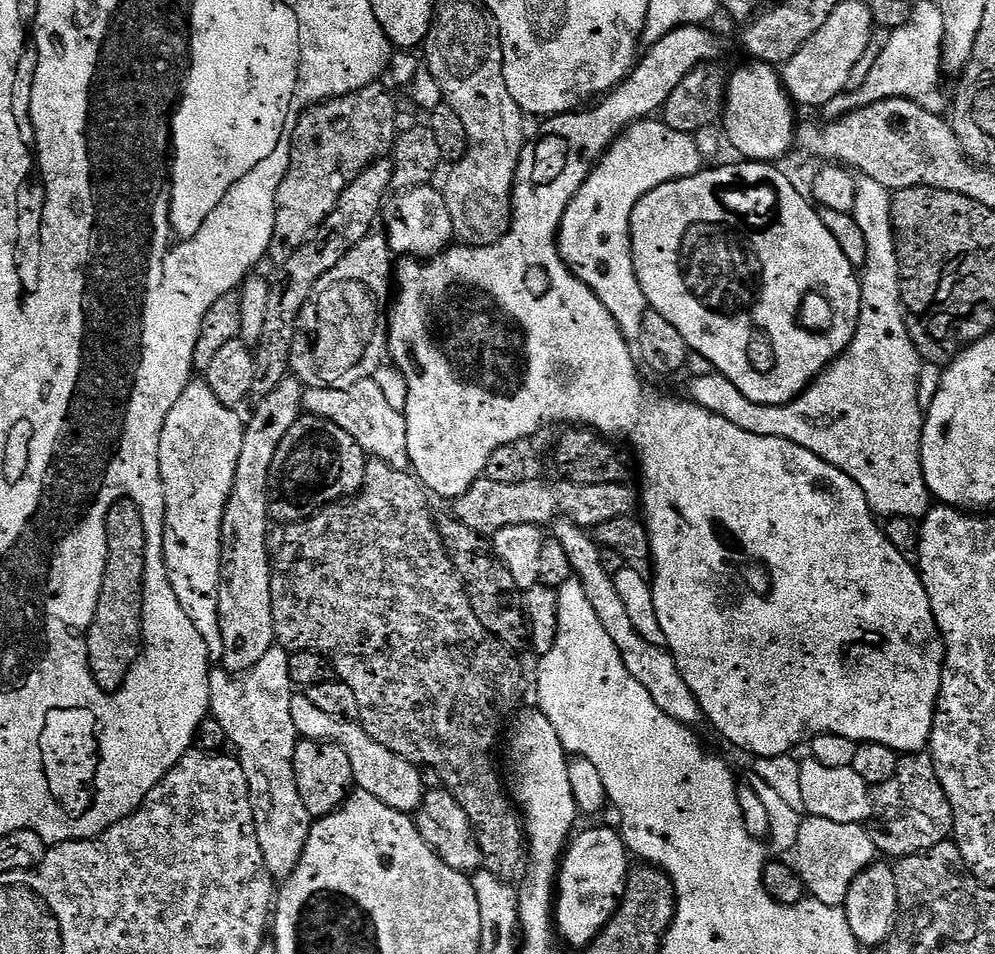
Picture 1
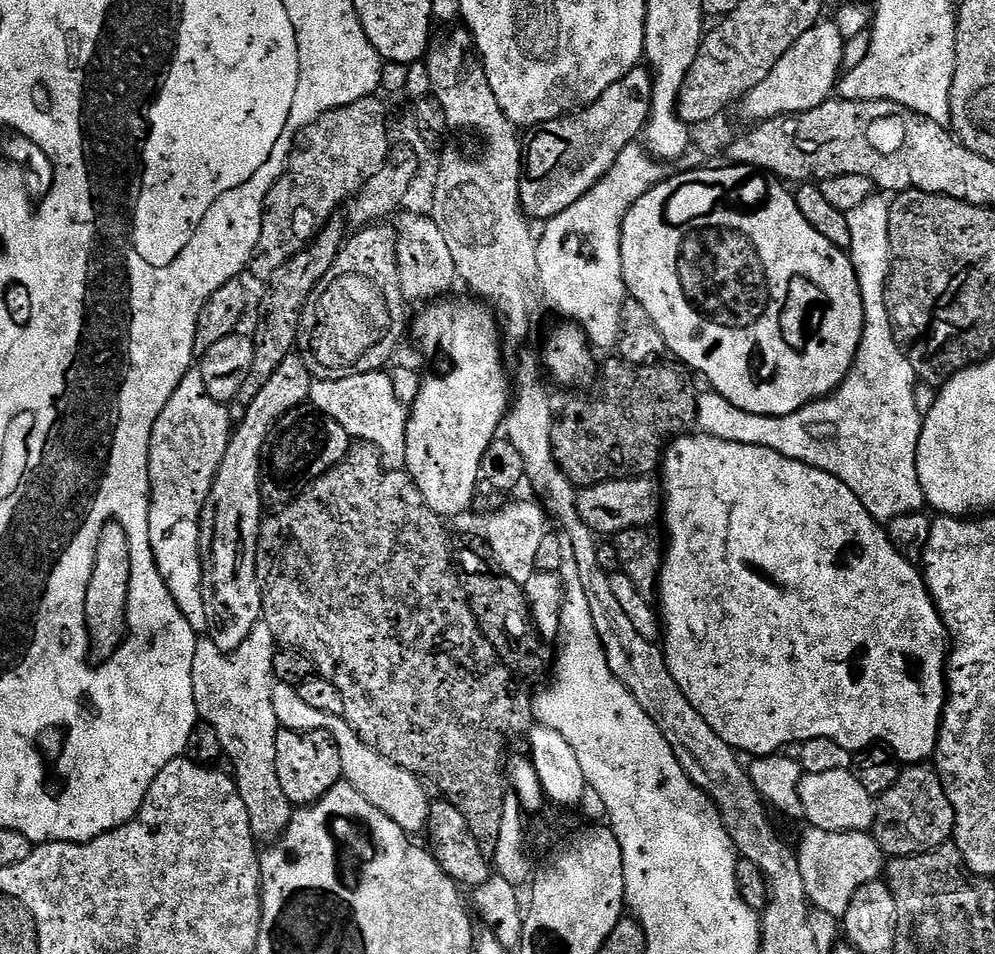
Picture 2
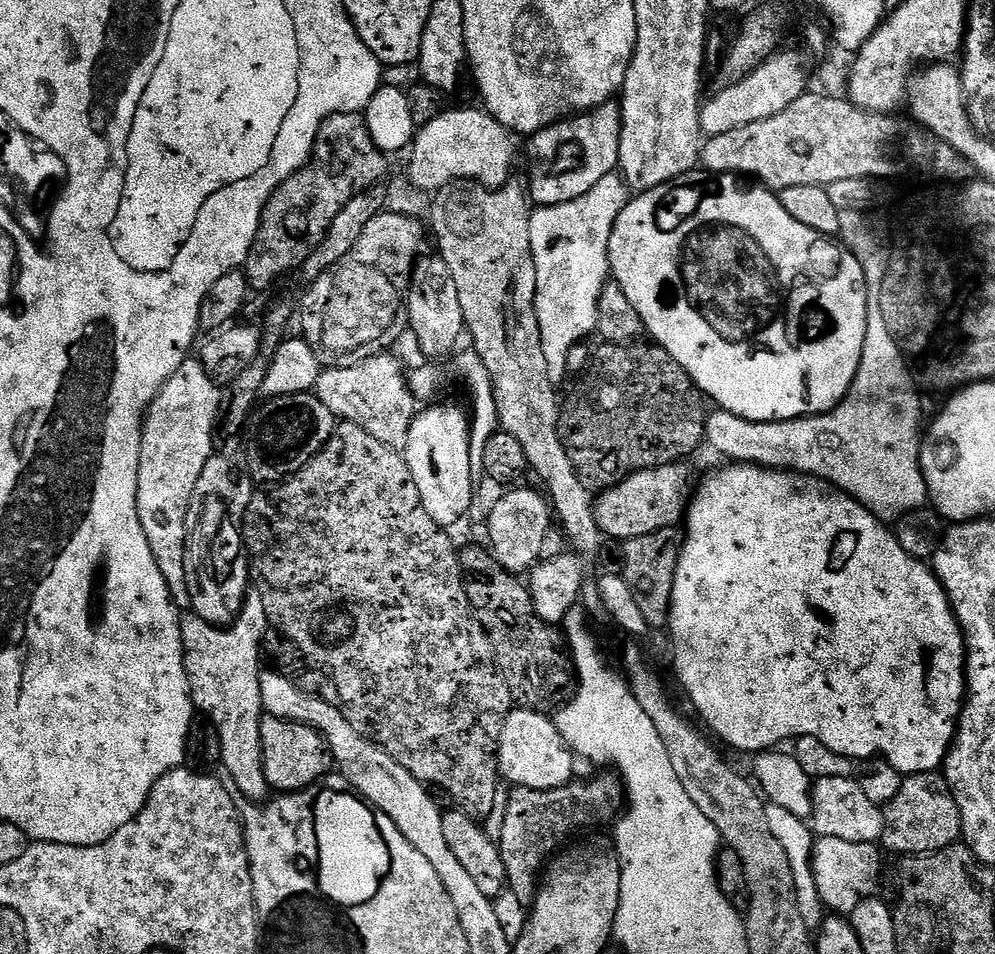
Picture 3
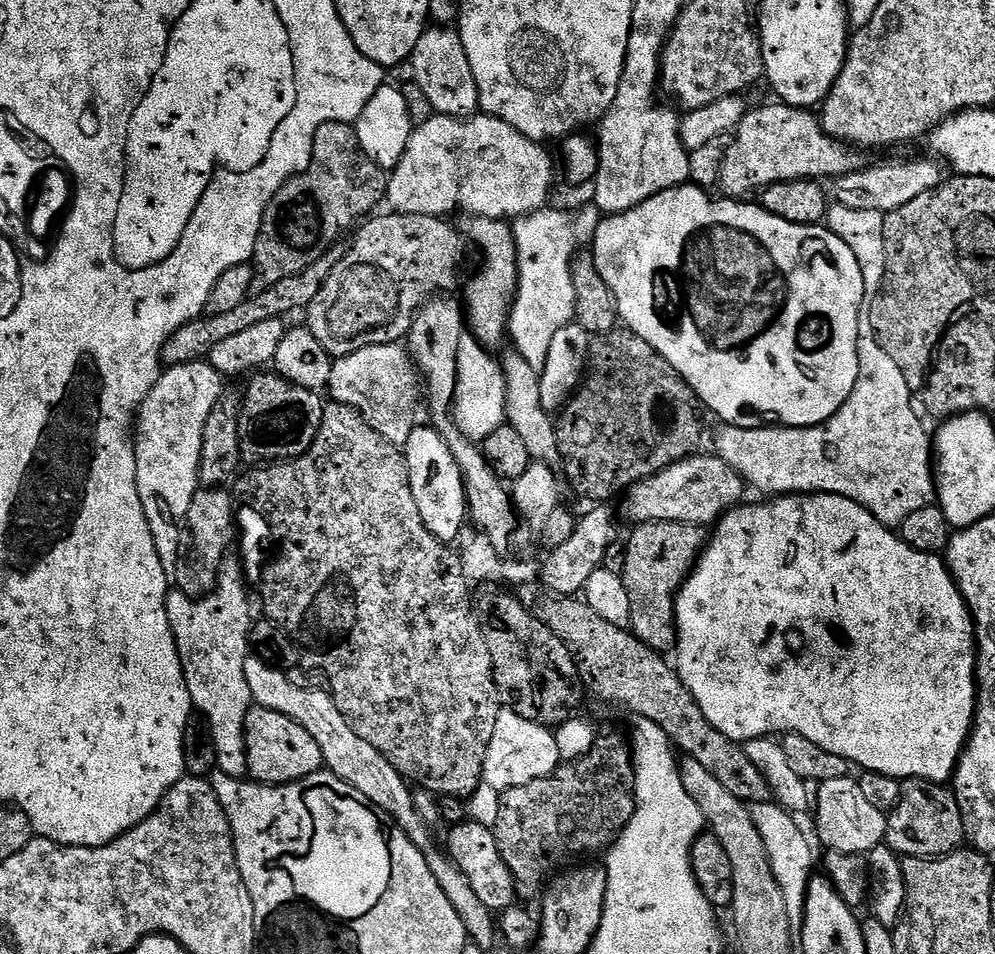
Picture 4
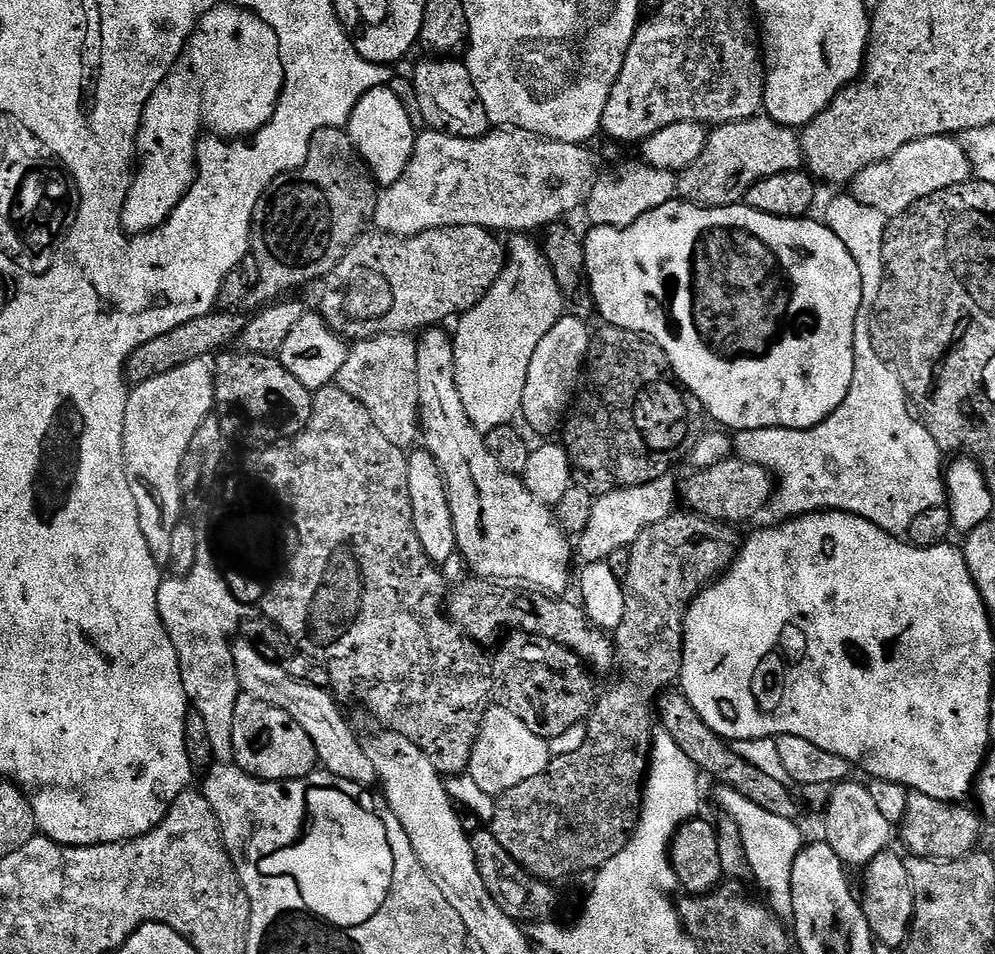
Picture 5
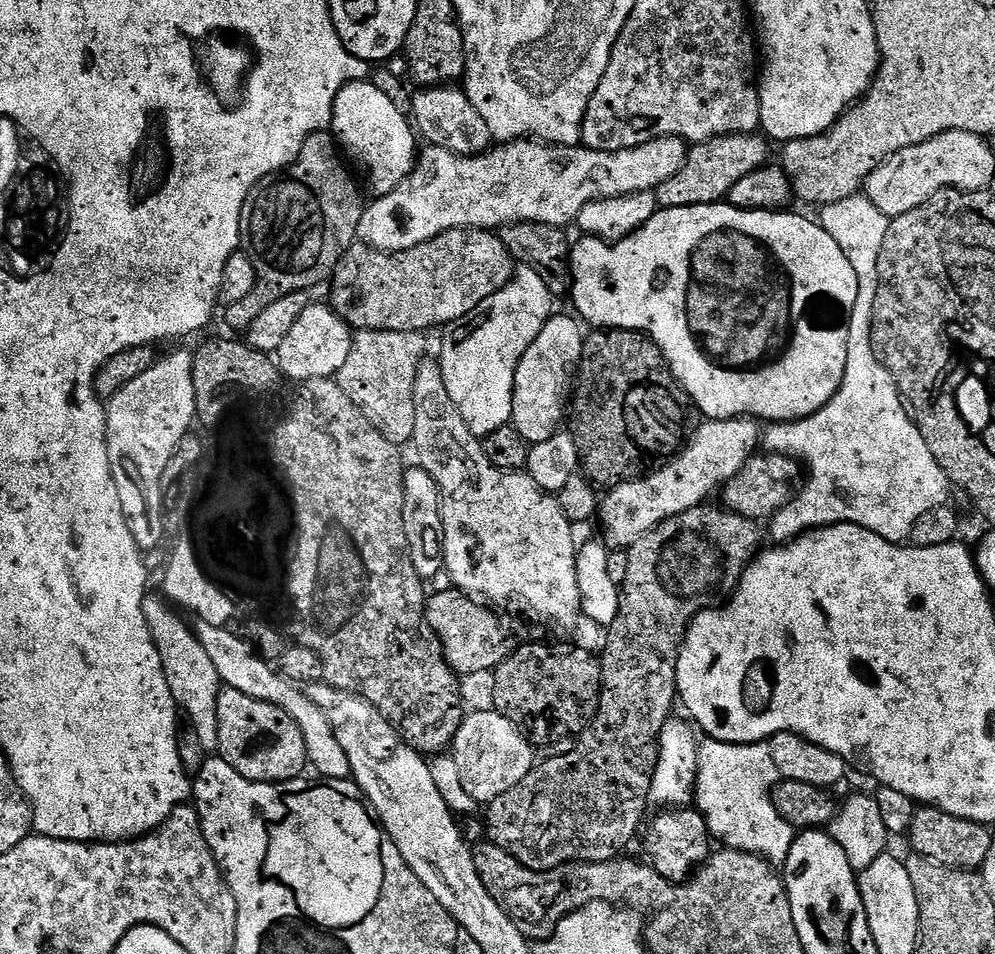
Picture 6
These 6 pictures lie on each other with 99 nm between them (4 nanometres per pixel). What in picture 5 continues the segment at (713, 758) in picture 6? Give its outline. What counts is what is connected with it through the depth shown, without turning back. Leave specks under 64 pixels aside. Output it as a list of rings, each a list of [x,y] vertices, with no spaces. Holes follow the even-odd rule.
[[[719,787],[718,800],[724,814],[735,823],[743,843],[745,861],[754,872],[761,888],[768,894],[767,904],[780,920],[790,922],[793,918],[793,866],[803,848],[806,838],[802,836],[798,824],[781,818],[762,806],[738,794],[733,788]]]

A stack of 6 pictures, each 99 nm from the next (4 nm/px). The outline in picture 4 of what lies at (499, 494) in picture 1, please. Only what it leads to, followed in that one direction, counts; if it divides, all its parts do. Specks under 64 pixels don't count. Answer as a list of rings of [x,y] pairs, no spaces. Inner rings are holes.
[[[697,454],[666,466],[658,474],[638,482],[623,493],[624,512],[633,525],[654,522],[686,522],[712,526],[720,517],[737,507],[745,499],[746,485],[722,458],[715,454]]]

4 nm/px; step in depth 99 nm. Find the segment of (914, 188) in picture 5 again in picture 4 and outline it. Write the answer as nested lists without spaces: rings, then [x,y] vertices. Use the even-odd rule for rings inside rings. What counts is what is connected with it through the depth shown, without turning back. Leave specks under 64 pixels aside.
[[[896,160],[893,164],[876,164],[873,168],[865,166],[858,172],[839,177],[835,181],[835,203],[850,206],[850,210],[878,210],[885,214],[898,210],[906,206],[906,202],[914,202],[918,194],[926,194],[939,186],[941,165],[932,160]]]

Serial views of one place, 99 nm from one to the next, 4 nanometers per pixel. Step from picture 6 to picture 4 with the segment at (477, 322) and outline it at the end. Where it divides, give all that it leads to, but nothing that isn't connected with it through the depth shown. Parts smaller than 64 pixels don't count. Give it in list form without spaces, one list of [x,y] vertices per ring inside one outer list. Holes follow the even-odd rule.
[[[545,206],[539,212],[531,212],[528,216],[519,217],[513,225],[518,254],[518,286],[516,299],[512,302],[512,312],[508,316],[508,332],[510,340],[517,344],[519,355],[529,364],[542,366],[546,362],[546,354],[550,354],[550,342],[554,342],[554,334],[568,324],[573,323],[576,316],[576,277],[574,261],[578,253],[591,241],[600,225],[602,216],[595,207],[589,206],[581,210],[577,216],[568,212],[559,212],[553,206]],[[465,334],[462,342],[458,342],[458,378],[456,379],[456,399],[454,401],[454,419],[458,430],[469,441],[482,444],[498,426],[506,422],[506,382],[504,381],[504,369],[499,359],[495,360],[493,353],[479,344],[475,336]]]

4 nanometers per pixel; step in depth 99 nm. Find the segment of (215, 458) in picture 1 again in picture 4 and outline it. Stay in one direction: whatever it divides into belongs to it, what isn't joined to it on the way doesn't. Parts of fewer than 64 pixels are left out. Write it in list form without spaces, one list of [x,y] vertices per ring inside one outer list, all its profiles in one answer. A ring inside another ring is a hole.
[[[204,360],[171,366],[161,371],[160,381],[153,386],[148,397],[142,402],[134,421],[138,494],[142,502],[142,510],[146,514],[146,522],[150,526],[150,534],[154,534],[154,546],[158,550],[158,558],[169,578],[175,577],[176,567],[182,559],[182,545],[186,540],[190,502],[201,487],[199,468],[206,418],[209,417],[211,408],[218,402],[219,396],[225,389],[225,377]]]

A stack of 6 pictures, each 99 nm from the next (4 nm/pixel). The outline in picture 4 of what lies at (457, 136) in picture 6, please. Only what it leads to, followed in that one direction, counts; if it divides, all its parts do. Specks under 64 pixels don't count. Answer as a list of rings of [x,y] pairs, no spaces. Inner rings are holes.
[[[455,27],[425,28],[422,38],[418,38],[418,46],[412,51],[411,64],[411,79],[422,88],[435,115],[461,118],[477,115],[480,106],[478,82],[474,82],[474,70],[470,70],[470,58],[466,58],[466,46],[462,46],[462,38]]]

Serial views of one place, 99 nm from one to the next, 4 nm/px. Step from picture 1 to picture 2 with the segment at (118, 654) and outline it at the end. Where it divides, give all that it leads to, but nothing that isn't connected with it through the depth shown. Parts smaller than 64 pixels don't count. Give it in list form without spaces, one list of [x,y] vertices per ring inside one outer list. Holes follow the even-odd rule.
[[[121,524],[104,525],[96,547],[96,561],[86,590],[86,618],[90,652],[97,661],[110,659],[123,645],[128,634],[128,595],[130,594],[130,542]]]

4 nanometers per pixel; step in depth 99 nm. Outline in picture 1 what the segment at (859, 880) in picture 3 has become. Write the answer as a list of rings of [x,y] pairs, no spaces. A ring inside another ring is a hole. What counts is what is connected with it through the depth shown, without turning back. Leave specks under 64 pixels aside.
[[[805,815],[800,821],[794,855],[794,867],[800,874],[800,881],[803,882],[807,895],[835,908],[846,902],[846,894],[850,894],[854,878],[858,878],[862,870],[878,860],[876,844],[864,824],[830,822],[830,818],[809,815]]]

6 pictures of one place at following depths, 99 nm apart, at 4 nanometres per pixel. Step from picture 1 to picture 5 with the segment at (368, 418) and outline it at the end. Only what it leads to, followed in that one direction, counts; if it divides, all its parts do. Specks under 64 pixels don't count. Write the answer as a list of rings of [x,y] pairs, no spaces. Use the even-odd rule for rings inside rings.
[[[408,334],[391,336],[375,336],[369,340],[357,340],[349,347],[346,362],[342,362],[342,370],[338,370],[335,383],[350,398],[362,402],[366,410],[370,410],[370,418],[374,418],[374,426],[382,430],[383,436],[394,446],[405,450],[417,443],[420,432],[420,407],[418,406],[418,350],[416,340]]]

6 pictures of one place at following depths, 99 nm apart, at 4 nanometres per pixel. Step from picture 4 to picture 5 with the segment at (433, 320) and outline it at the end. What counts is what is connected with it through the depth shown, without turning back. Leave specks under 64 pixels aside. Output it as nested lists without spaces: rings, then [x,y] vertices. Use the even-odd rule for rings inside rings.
[[[433,326],[419,333],[416,340],[416,349],[418,350],[418,406],[420,407],[420,432],[422,433],[422,444],[431,456],[438,462],[438,466],[444,475],[444,485],[448,491],[448,505],[450,506],[450,514],[454,522],[454,534],[456,535],[456,546],[459,555],[464,555],[464,560],[473,568],[471,570],[477,577],[484,577],[486,580],[499,582],[514,582],[510,580],[521,580],[524,584],[533,584],[534,587],[540,588],[541,593],[550,597],[560,598],[565,595],[564,591],[568,588],[568,563],[571,562],[572,556],[574,560],[574,548],[570,543],[569,537],[560,528],[560,523],[556,521],[553,509],[543,502],[539,501],[527,489],[523,479],[518,476],[511,476],[506,470],[502,470],[502,466],[498,466],[498,462],[494,462],[494,454],[490,454],[490,450],[486,450],[486,442],[484,441],[485,433],[479,432],[474,425],[471,424],[470,418],[467,417],[466,409],[462,406],[462,394],[458,394],[456,389],[456,371],[454,370],[454,350],[452,349],[452,336],[444,333],[445,329],[440,326]]]

